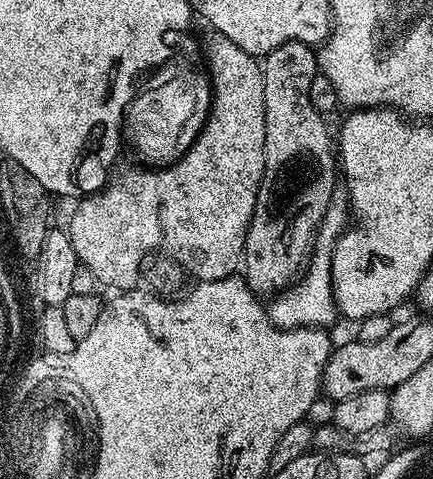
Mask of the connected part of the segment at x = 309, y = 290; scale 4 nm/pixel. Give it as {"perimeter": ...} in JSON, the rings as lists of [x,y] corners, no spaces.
{"perimeter":[[[331,200],[326,208],[322,226],[318,228],[318,236],[314,238],[314,251],[310,255],[310,264],[306,266],[301,277],[290,286],[282,290],[269,302],[268,312],[270,321],[281,329],[312,329],[315,327],[330,327],[336,318],[334,303],[334,288],[330,278],[330,264],[334,244],[342,236],[343,229],[348,225],[348,205],[345,200]]]}

